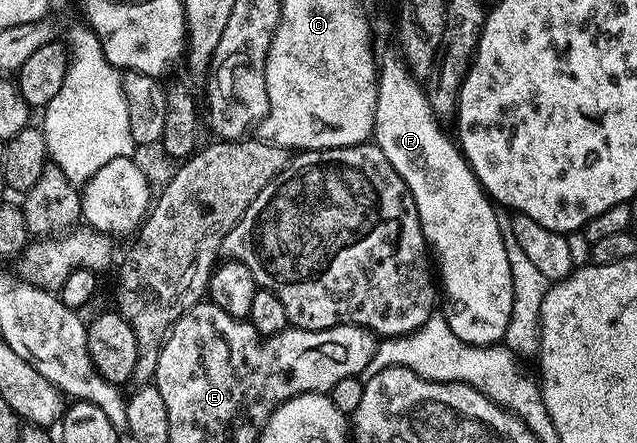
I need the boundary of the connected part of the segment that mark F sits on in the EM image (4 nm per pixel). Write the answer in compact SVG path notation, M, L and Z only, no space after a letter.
M403 65L379 68L374 142L382 149L382 153L386 153L386 161L394 165L394 169L400 174L402 181L406 181L414 197L424 239L428 242L435 266L438 268L438 279L442 284L443 294L444 291L448 294L446 318L450 329L462 341L479 347L490 347L503 340L513 308L513 282L504 244L506 235L504 231L500 232L500 219L496 216L497 208L493 200L488 198L484 188L476 180L476 174L465 159L464 152L453 140L451 143L444 136L440 126L441 120L428 104L425 88L409 68Z

